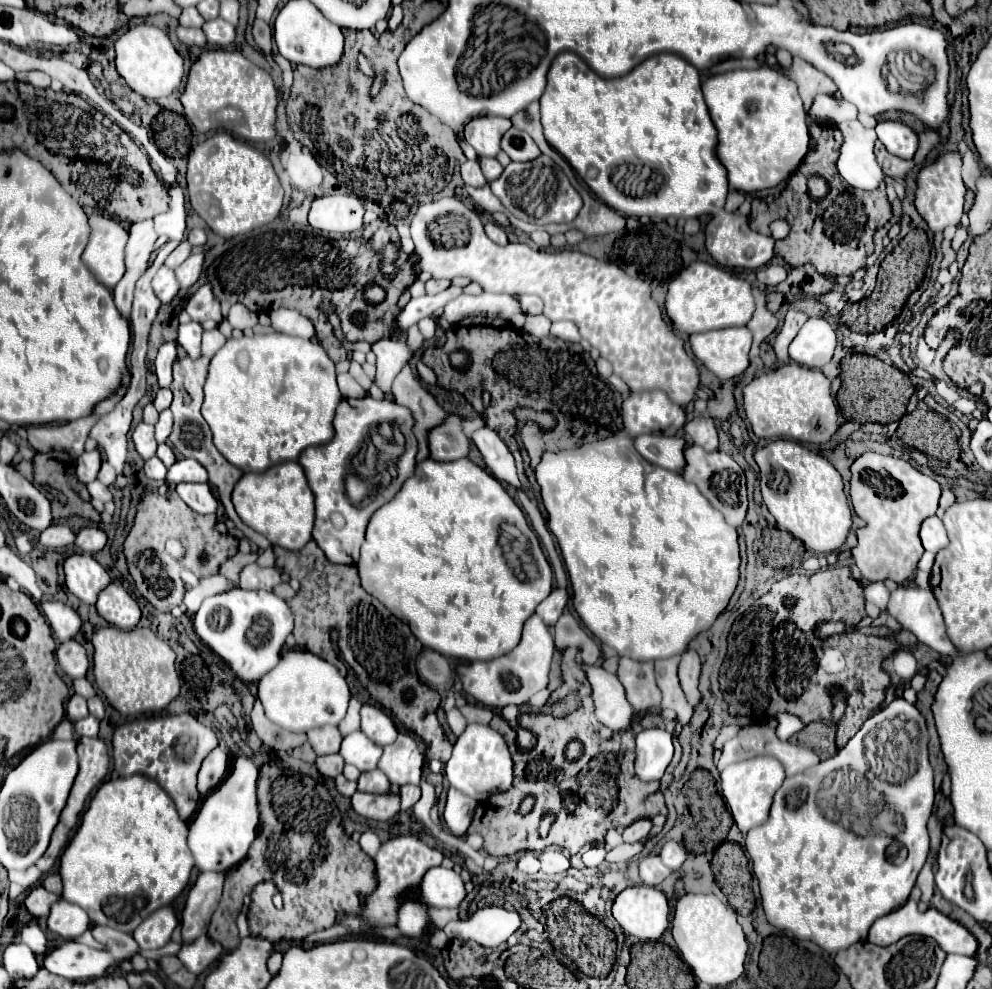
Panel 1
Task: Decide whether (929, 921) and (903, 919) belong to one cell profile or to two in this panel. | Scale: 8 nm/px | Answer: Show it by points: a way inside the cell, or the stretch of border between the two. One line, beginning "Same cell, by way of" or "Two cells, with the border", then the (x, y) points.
Same cell, by way of (916, 922)

